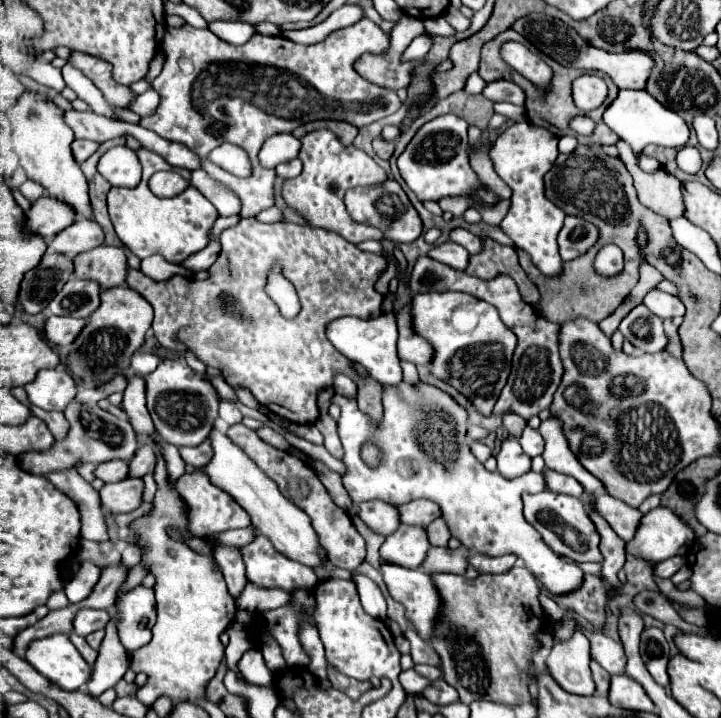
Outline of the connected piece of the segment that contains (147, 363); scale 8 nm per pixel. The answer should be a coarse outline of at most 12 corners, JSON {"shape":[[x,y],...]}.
{"shape":[[136,353],[132,371],[146,375],[154,371],[160,359],[154,353]]}

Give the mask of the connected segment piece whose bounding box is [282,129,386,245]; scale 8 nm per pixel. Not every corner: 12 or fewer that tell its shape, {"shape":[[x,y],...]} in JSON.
{"shape":[[328,129],[300,139],[304,163],[282,197],[310,227],[358,245],[384,239],[344,205],[384,169]]}

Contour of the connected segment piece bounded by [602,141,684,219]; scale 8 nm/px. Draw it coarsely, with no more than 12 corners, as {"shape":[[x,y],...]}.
{"shape":[[624,141],[603,146],[634,177],[642,205],[666,219],[684,217],[682,183],[664,169],[644,173]]}

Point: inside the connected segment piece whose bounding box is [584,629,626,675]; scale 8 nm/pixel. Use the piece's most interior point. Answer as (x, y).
(606, 651)

